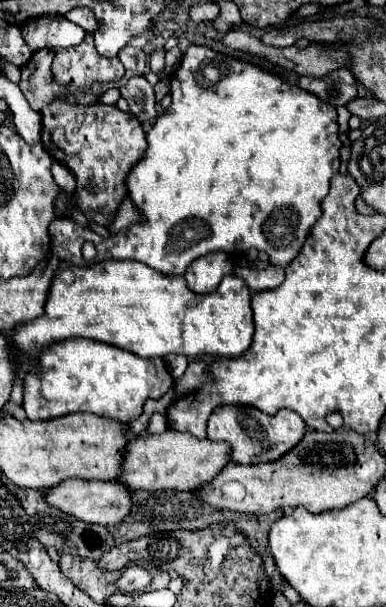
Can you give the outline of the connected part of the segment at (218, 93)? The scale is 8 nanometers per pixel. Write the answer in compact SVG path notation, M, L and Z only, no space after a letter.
M188 46L178 70L174 72L174 82L172 82L172 76L170 76L170 90L174 90L172 106L156 118L154 126L146 134L148 150L146 150L144 158L140 162L136 162L136 166L132 168L132 174L128 174L128 178L124 182L128 186L128 196L134 202L134 206L140 210L140 214L144 216L144 222L136 222L136 224L128 226L126 230L110 234L108 238L102 238L96 232L78 226L70 218L56 218L50 224L50 238L52 238L54 254L60 260L70 260L76 266L86 266L86 262L82 258L82 244L86 240L90 240L96 246L96 252L98 252L96 258L100 262L108 260L108 258L124 260L128 256L130 260L138 260L142 264L148 264L150 268L154 268L156 272L162 272L166 276L182 276L192 260L196 260L196 258L200 258L208 252L234 254L234 252L246 252L248 248L256 248L256 250L266 252L270 256L270 264L286 268L296 258L296 254L300 252L312 224L320 218L320 202L328 194L330 178L340 168L340 154L338 152L342 148L342 142L338 140L338 114L336 114L336 108L330 106L330 104L320 102L314 94L310 94L310 92L306 92L306 90L294 86L294 84L286 84L282 78L278 78L278 76L274 76L274 74L270 74L270 72L266 72L266 70L254 66L254 64L234 60L234 58L224 56L220 52L214 52L206 46Z

